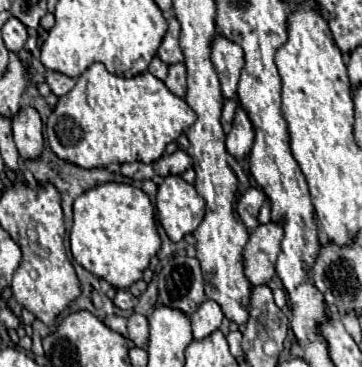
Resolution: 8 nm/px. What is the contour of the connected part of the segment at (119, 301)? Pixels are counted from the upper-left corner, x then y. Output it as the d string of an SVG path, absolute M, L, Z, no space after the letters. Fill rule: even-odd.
M120 289L112 301L120 309L134 309L134 305L136 305L136 297L130 291L124 291L124 289Z

